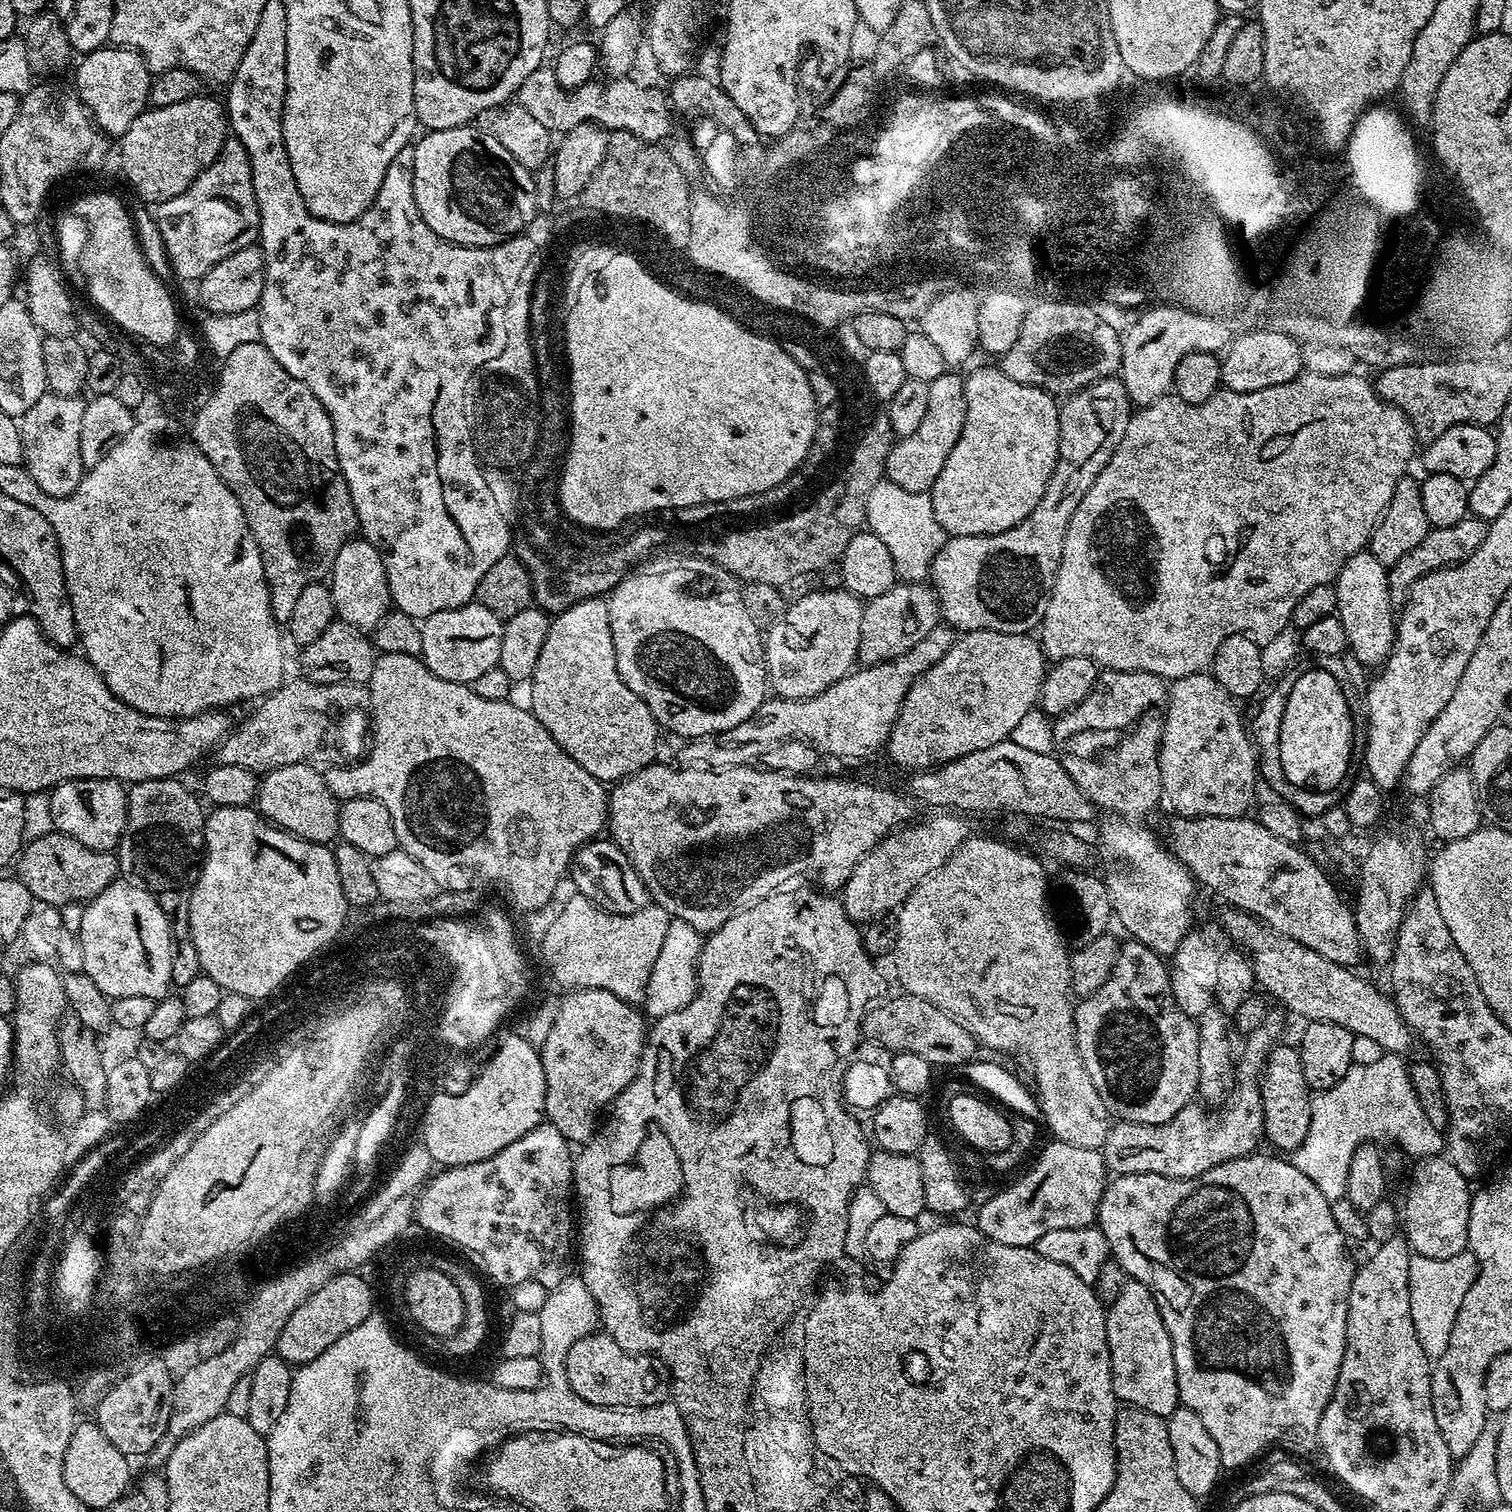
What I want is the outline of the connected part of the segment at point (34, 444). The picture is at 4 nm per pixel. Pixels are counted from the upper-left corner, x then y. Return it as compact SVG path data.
M49 390L18 420L24 451L23 466L42 490L52 496L69 496L80 485L86 471L82 450L78 450L78 434L82 431L85 405L85 401L80 399L79 395L63 396Z

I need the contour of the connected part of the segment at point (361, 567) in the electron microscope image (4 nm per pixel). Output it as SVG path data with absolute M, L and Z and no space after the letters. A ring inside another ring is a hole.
M353 538L338 550L330 573L330 587L338 619L365 634L371 633L390 611L392 595L386 582L386 566L382 566L382 558L369 540Z

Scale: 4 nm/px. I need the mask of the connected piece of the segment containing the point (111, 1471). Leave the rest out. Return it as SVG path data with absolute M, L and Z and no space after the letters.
M80 1422L70 1438L70 1446L66 1446L64 1481L76 1497L86 1502L89 1510L101 1510L127 1493L124 1491L128 1488L128 1464L129 1457L124 1456L106 1434L102 1434L95 1422Z

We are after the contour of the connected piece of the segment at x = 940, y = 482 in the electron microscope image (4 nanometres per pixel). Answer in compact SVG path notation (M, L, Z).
M996 366L976 368L972 373L967 373L964 385L966 422L930 495L934 518L938 518L948 536L989 536L1010 530L1022 522L1022 518L1026 518L1034 506L1038 506L1038 498L1042 498L1058 458L1060 404L1051 392L1043 392L1033 384L1014 382L1014 378Z

